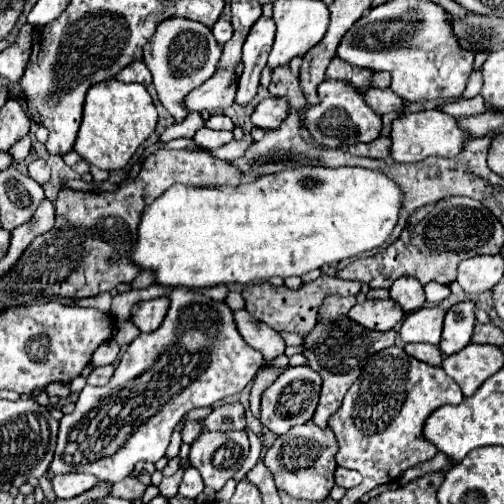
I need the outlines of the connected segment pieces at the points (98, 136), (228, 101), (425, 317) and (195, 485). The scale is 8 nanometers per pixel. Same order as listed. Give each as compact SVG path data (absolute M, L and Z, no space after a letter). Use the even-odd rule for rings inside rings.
M104 80L88 90L84 102L84 118L78 130L74 150L92 166L102 170L122 170L140 144L156 130L158 112L152 96L142 84L122 84L118 80Z
M216 72L216 76L208 78L200 88L186 96L186 108L190 112L204 110L226 110L234 104L234 96L238 90L236 72Z
M428 306L410 312L400 328L400 336L404 342L424 342L438 344L442 338L444 326L444 310L438 306Z
M188 466L186 472L184 472L184 478L180 482L178 494L184 496L184 498L196 498L202 490L204 490L204 480L202 480L200 472L196 472L196 468Z

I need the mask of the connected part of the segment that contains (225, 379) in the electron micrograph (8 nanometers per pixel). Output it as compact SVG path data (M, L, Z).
M176 288L168 298L170 310L162 326L156 332L140 334L128 346L112 380L102 388L86 386L76 400L74 412L64 414L60 420L58 446L48 470L48 478L76 470L94 474L98 480L122 482L134 472L136 462L158 462L164 456L172 430L186 412L200 406L214 406L228 396L236 396L252 382L258 368L264 366L260 352L250 348L240 336L232 320L232 308L228 308L224 302L214 302L212 298L188 288Z

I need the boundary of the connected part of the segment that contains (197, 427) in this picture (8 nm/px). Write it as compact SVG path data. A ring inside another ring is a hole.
M200 420L188 422L188 424L184 426L184 430L182 430L182 440L184 440L186 444L192 444L192 442L202 434L202 430L204 430L204 424L202 424Z

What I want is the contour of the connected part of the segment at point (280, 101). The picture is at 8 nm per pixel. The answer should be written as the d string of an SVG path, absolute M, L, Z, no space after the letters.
M266 98L252 112L252 124L264 130L278 128L290 112L290 104L286 98Z

